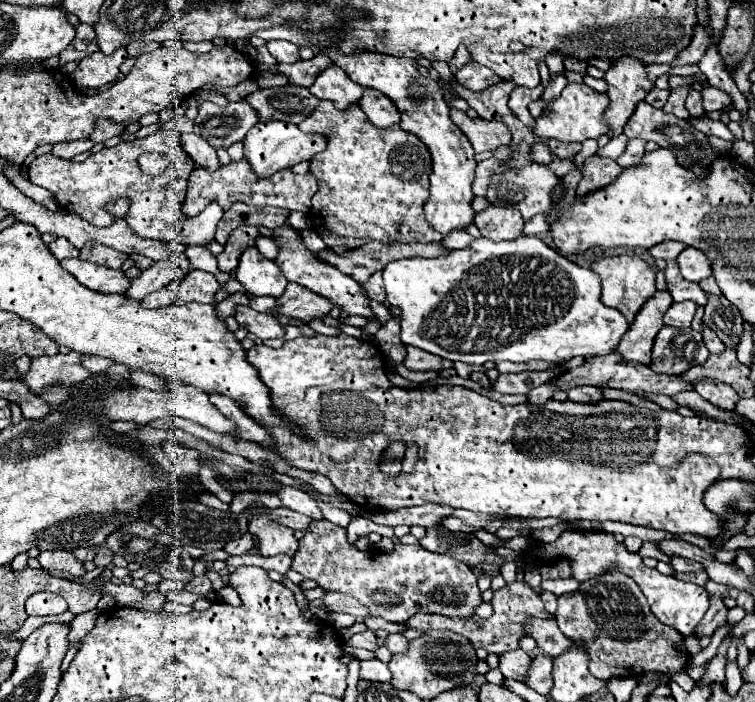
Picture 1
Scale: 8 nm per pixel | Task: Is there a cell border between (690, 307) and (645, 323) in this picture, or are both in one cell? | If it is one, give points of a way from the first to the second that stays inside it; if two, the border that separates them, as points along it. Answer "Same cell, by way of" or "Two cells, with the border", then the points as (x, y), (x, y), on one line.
Two cells, with the border (665, 325), (663, 317), (665, 316), (665, 313), (670, 309), (670, 306), (672, 306), (672, 304), (674, 303)

